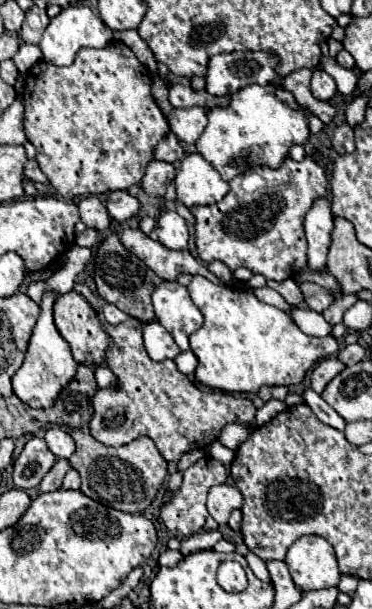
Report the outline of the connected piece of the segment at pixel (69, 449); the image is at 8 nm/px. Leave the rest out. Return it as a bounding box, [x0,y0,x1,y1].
[44,427,76,459]

